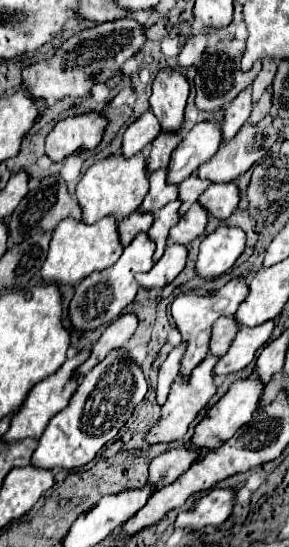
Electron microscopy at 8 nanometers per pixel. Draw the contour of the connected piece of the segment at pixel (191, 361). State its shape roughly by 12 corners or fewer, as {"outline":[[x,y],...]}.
{"outline":[[248,276],[210,296],[180,294],[172,318],[188,342],[180,376],[208,354],[218,316],[236,314]]}

